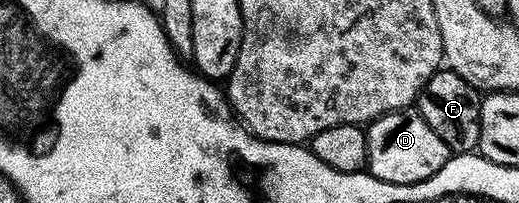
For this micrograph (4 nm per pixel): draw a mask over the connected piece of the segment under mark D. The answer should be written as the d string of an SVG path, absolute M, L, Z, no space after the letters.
M417 110L390 111L365 128L366 167L369 174L385 183L423 183L452 157L452 152L424 121Z

